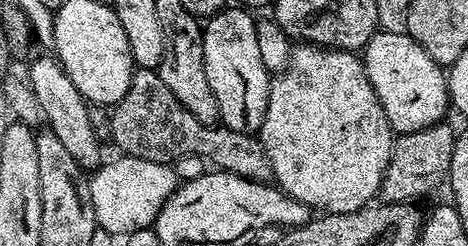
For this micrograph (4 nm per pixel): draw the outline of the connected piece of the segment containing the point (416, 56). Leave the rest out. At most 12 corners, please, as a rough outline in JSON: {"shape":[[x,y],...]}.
{"shape":[[408,33],[365,44],[394,134],[450,112],[446,70]]}

